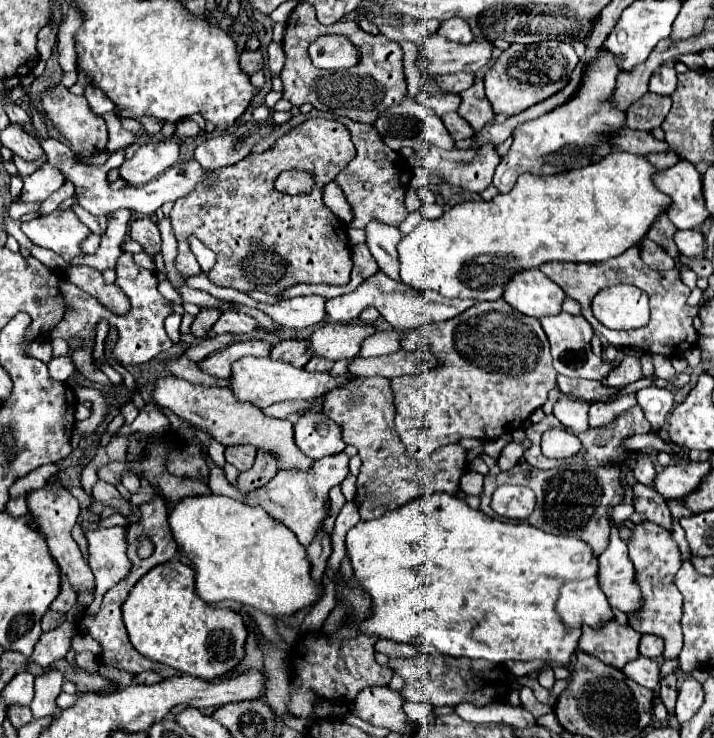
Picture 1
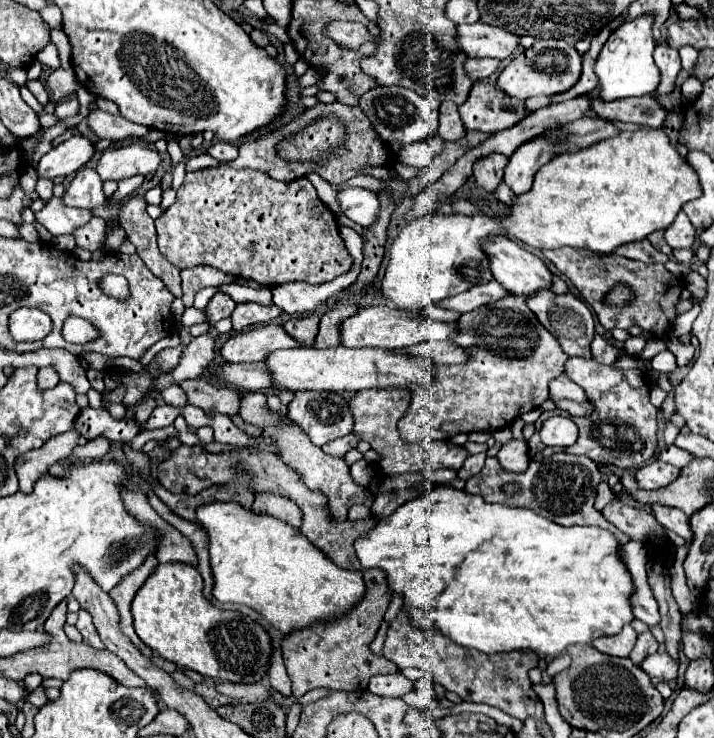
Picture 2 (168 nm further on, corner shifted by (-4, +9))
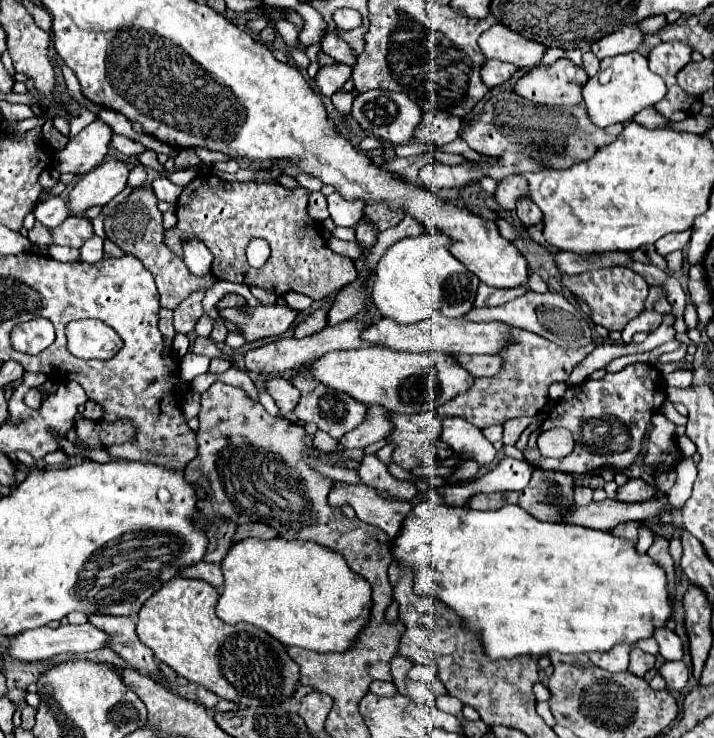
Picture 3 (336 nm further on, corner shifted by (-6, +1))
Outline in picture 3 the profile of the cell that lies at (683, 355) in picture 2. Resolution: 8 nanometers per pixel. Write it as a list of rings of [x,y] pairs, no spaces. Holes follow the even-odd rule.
[[[686,369],[674,371],[674,373],[666,375],[666,383],[670,387],[690,387],[692,385],[692,371],[686,371]]]

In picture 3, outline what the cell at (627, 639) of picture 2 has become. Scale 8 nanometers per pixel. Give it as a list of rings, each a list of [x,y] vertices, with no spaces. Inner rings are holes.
[[[616,645],[606,653],[590,653],[588,657],[596,667],[606,669],[610,673],[616,673],[616,671],[626,671],[628,669],[630,649],[632,649],[632,645]]]

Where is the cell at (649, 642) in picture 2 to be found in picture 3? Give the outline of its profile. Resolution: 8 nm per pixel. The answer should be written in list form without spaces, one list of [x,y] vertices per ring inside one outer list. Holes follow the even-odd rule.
[[[632,647],[632,651],[630,651],[630,667],[628,667],[628,671],[634,673],[634,675],[638,675],[638,677],[644,677],[644,675],[654,667],[654,661],[656,661],[654,655],[644,653],[644,651],[638,649],[638,647]]]

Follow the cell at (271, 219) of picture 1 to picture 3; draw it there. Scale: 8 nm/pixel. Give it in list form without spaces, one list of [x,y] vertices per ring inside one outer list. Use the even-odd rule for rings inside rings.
[[[212,173],[200,175],[190,181],[178,197],[178,225],[166,231],[166,243],[176,255],[182,255],[182,237],[196,237],[204,241],[214,255],[212,273],[216,279],[262,287],[274,295],[296,291],[312,299],[324,299],[332,291],[340,291],[350,285],[358,273],[352,259],[330,251],[322,241],[322,223],[310,219],[306,213],[308,195],[310,191],[302,187],[286,189],[282,185],[230,183]],[[254,237],[266,239],[272,249],[270,259],[260,269],[252,269],[244,253],[248,241]]]

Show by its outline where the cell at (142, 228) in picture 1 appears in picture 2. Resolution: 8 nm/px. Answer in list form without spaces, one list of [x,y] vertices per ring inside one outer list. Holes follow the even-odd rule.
[[[130,197],[120,207],[120,227],[124,227],[130,241],[136,245],[140,259],[146,267],[164,281],[164,285],[176,295],[182,297],[180,289],[180,271],[170,265],[156,245],[154,219],[146,213],[144,197]]]

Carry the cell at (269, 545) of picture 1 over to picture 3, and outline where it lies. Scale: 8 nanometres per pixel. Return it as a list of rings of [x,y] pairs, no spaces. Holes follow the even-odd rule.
[[[244,539],[232,545],[226,559],[222,561],[224,589],[216,607],[216,613],[226,623],[252,623],[284,645],[302,647],[318,653],[348,651],[358,635],[370,621],[372,589],[364,577],[354,573],[340,553],[322,547],[314,541],[286,541],[286,539]]]

